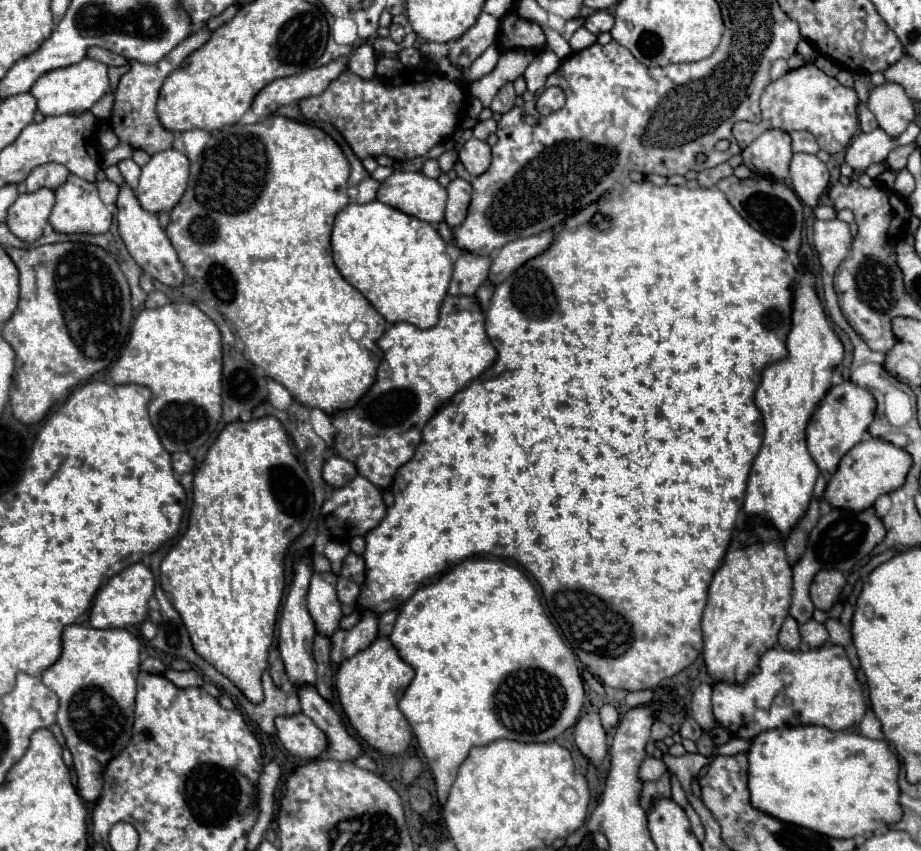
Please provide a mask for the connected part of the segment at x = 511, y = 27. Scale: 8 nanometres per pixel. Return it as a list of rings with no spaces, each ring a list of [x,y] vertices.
[[[509,12],[507,16],[501,18],[499,30],[501,30],[501,34],[497,34],[497,46],[503,52],[517,50],[517,48],[529,48],[529,50],[537,52],[547,46],[543,28],[533,20],[517,18],[513,12]]]

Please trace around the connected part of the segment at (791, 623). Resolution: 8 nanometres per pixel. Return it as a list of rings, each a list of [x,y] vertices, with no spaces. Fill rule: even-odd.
[[[787,618],[781,632],[779,632],[779,646],[783,650],[797,650],[801,644],[801,636],[799,636],[799,624],[795,618]]]

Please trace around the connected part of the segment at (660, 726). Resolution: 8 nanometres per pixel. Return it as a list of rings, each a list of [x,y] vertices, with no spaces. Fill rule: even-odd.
[[[657,720],[655,726],[653,726],[651,740],[653,740],[653,742],[659,742],[659,740],[663,740],[663,738],[667,738],[667,736],[673,736],[673,730],[671,730],[667,724],[663,724],[661,720]]]

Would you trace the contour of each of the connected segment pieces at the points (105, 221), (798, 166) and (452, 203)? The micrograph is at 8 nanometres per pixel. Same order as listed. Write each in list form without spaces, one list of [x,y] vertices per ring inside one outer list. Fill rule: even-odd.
[[[71,174],[67,178],[67,184],[59,186],[55,190],[55,198],[57,198],[57,202],[49,216],[49,224],[55,228],[55,232],[63,232],[63,234],[105,234],[105,232],[109,232],[113,214],[101,202],[95,184]]]
[[[793,154],[791,164],[789,164],[789,182],[807,206],[815,208],[819,196],[827,190],[829,186],[829,170],[827,166],[813,154]]]
[[[455,178],[451,180],[451,184],[447,186],[447,208],[445,208],[445,222],[449,224],[449,228],[457,228],[465,216],[467,216],[467,208],[471,202],[471,184],[463,178]]]

